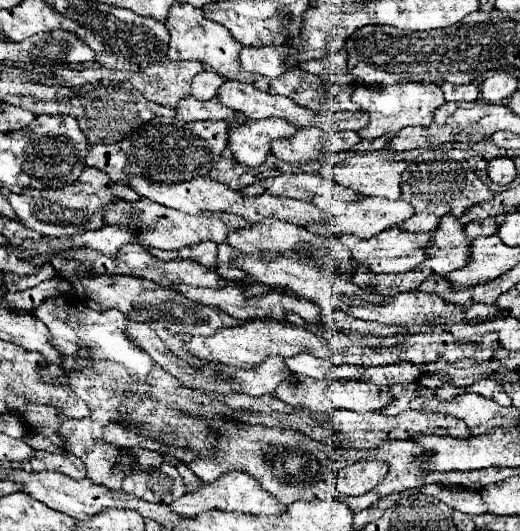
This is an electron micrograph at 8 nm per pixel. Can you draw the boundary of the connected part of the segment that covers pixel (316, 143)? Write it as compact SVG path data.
M302 128L292 138L274 140L272 154L284 162L310 162L324 152L350 150L358 140L360 136L356 132L344 132L340 144L338 138L332 138L322 128Z

